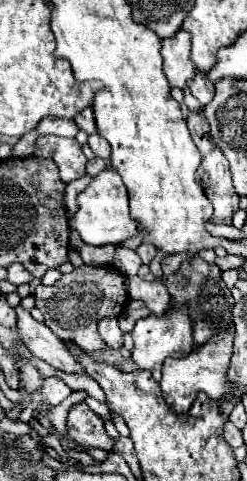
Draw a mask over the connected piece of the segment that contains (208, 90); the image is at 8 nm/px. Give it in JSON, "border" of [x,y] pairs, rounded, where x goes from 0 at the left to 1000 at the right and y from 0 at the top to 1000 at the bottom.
{"border":[[[789,146],[781,166],[765,166],[757,175],[765,175],[765,183],[773,183],[773,195],[814,212],[814,220],[830,220],[830,216],[846,216],[846,212],[862,208],[862,200],[870,200],[870,179],[838,166],[830,150]]]}

